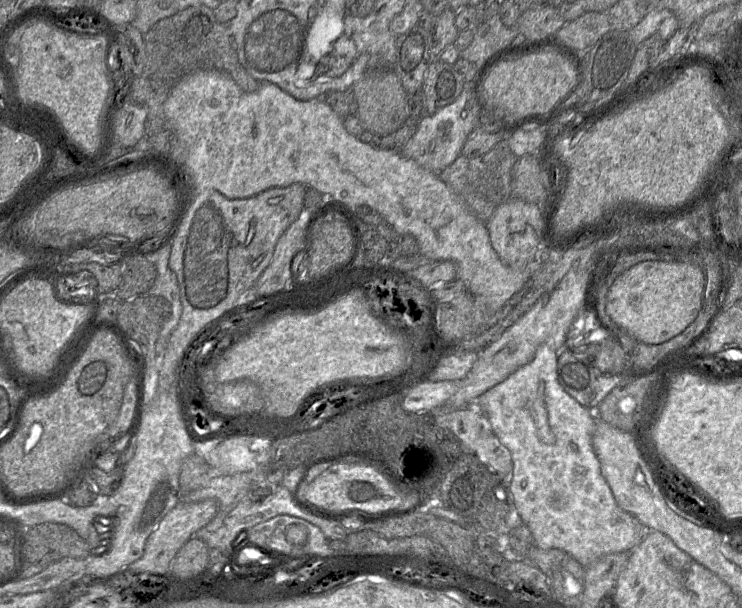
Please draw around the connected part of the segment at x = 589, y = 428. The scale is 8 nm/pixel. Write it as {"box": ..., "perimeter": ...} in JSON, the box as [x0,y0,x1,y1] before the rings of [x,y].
{"box":[465,344,648,567],"perimeter":[[[547,344],[541,345],[532,361],[465,408],[485,414],[500,442],[509,449],[513,463],[510,491],[519,519],[531,531],[534,545],[544,550],[560,549],[587,567],[605,555],[631,552],[648,530],[620,508],[604,478],[592,446],[596,411],[582,406],[563,389],[558,380],[556,351]]]}

